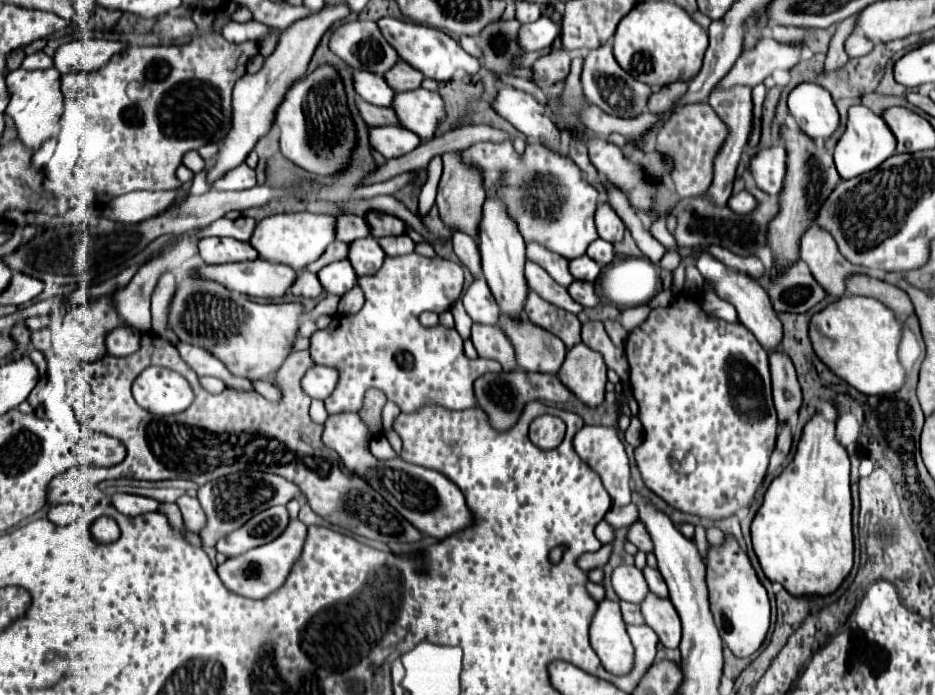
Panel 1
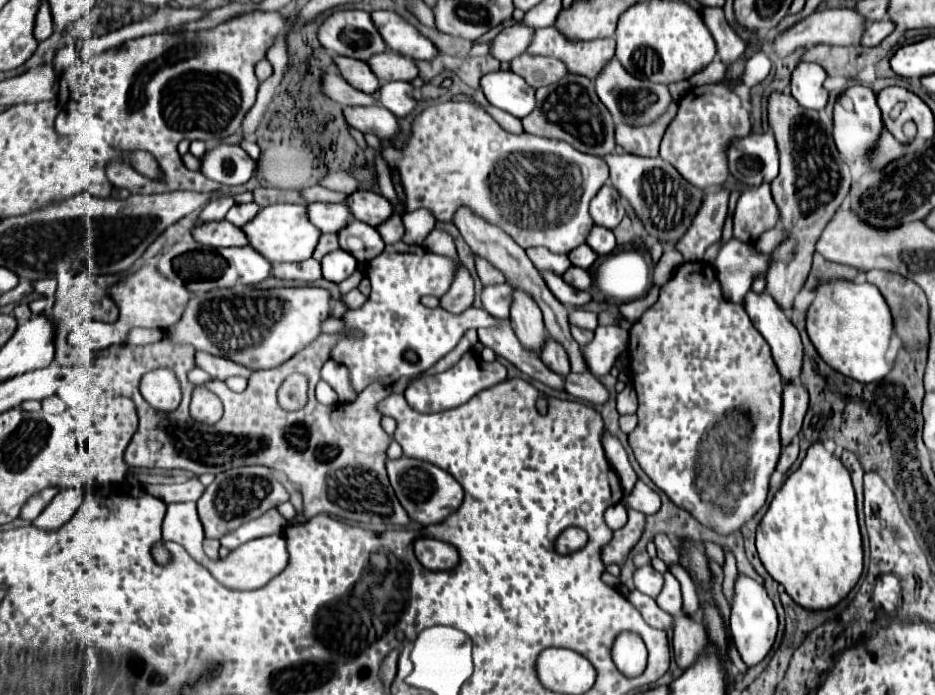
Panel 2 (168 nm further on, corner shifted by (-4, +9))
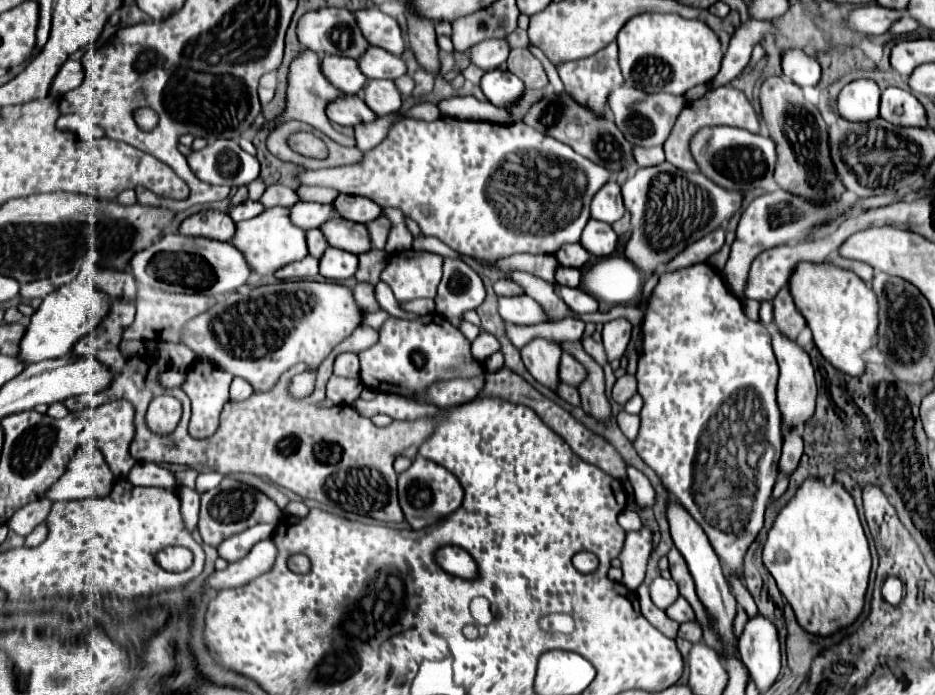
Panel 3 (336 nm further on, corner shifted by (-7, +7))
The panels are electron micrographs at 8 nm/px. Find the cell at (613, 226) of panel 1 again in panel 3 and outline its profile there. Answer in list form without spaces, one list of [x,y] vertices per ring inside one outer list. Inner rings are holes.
[[[609,181],[599,191],[597,197],[593,197],[591,205],[591,217],[603,223],[615,223],[625,215],[625,206],[619,183]]]

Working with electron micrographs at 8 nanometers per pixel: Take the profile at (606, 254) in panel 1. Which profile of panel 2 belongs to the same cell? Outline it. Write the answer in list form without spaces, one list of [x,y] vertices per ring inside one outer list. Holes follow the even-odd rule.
[[[594,225],[594,227],[592,227],[592,231],[588,233],[586,243],[588,243],[600,257],[612,253],[614,247],[616,247],[614,233],[612,233],[610,229],[606,229],[606,227],[600,227],[600,225]]]

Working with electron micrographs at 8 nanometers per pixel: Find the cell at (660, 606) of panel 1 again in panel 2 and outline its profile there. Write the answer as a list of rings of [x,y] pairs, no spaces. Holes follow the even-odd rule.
[[[676,615],[674,617],[674,659],[682,671],[692,667],[698,659],[698,655],[706,653],[706,631],[704,625],[698,623],[692,617],[686,615]]]

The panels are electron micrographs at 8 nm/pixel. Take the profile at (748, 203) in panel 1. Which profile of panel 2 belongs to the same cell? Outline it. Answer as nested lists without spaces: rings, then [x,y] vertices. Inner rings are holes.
[[[760,185],[756,189],[748,189],[740,195],[738,205],[736,205],[736,215],[734,215],[734,237],[744,243],[756,243],[756,239],[768,231],[774,229],[780,219],[780,211],[772,199],[770,185]]]

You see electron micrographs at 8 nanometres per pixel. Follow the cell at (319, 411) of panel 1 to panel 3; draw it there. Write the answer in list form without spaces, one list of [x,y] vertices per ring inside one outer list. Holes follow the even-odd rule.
[[[333,375],[327,383],[327,399],[331,399],[335,405],[353,405],[361,391],[363,383],[359,379],[345,379]]]

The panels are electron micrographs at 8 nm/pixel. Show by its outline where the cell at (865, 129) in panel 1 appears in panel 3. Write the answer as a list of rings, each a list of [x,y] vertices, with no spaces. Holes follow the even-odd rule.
[[[857,79],[845,85],[837,97],[837,111],[845,121],[871,121],[879,117],[879,87],[871,79]]]

